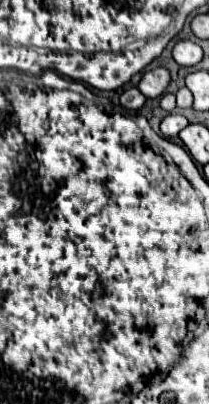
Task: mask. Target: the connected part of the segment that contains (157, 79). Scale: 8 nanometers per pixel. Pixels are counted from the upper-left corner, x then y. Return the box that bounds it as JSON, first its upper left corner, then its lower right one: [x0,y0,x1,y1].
[139,67,171,99]

